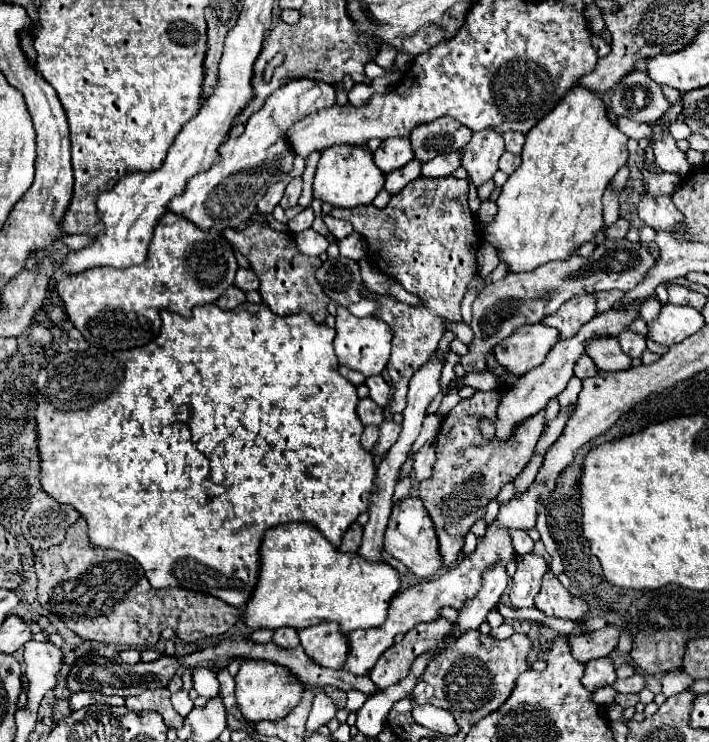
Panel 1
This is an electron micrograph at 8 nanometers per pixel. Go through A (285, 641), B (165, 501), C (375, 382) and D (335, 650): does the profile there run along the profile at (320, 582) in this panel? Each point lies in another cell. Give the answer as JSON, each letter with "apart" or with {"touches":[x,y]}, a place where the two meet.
{"A":{"touches":[287,626]},"B":{"touches":[261,542]},"C":"apart","D":{"touches":[323,622]}}

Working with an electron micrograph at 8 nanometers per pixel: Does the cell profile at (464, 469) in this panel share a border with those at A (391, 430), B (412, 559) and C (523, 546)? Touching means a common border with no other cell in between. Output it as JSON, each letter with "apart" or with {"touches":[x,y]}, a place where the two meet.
{"A":"apart","B":{"touches":[434,527]},"C":"apart"}

